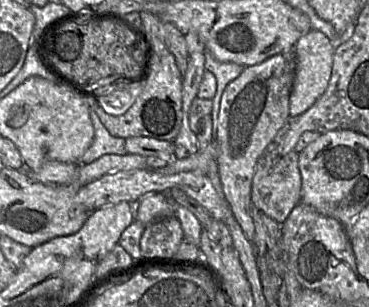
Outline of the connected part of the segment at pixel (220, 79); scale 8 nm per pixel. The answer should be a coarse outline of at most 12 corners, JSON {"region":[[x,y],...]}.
{"region":[[207,49],[204,68],[215,75],[211,111],[214,142],[222,93],[245,67],[218,61]]}

